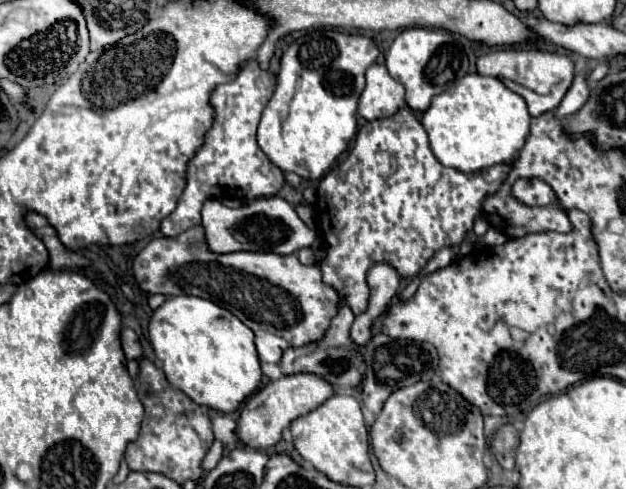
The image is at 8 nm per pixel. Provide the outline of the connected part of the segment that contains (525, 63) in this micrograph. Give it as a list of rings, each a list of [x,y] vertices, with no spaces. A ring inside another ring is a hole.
[[[505,47],[505,49],[489,51],[487,55],[481,55],[477,59],[477,73],[501,79],[511,91],[521,95],[529,107],[531,117],[539,117],[539,115],[559,107],[563,95],[567,93],[567,89],[573,83],[573,77],[575,77],[573,69],[575,69],[575,63],[571,61],[569,55],[549,53],[549,51],[541,51],[541,49]],[[533,93],[537,93],[541,97],[533,97]]]

